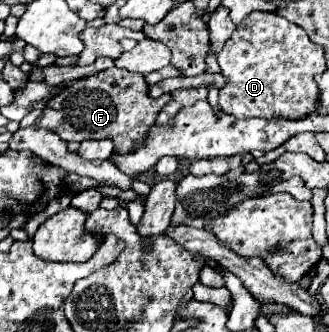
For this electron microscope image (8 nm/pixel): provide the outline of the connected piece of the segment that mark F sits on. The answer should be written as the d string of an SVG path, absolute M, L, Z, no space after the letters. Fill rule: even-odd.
M110 68L102 70L94 76L80 78L66 86L60 94L56 94L52 100L48 100L46 108L42 110L40 118L36 120L36 128L48 128L54 130L62 140L70 142L84 142L84 140L102 140L102 138L116 138L120 136L122 140L114 140L120 146L114 146L116 154L130 154L136 148L140 148L146 138L150 128L154 126L160 110L172 100L170 94L164 94L160 98L150 96L150 86L144 80L142 74L130 72L130 70L120 70L120 68ZM132 140L134 146L124 146L122 142Z

